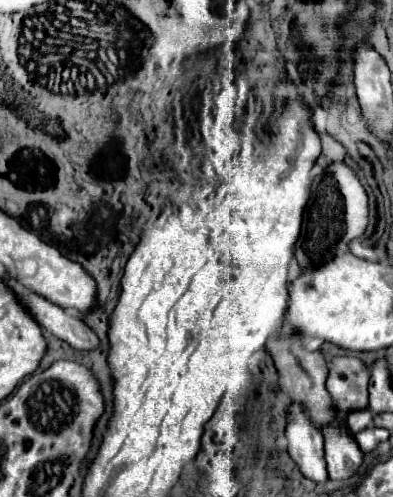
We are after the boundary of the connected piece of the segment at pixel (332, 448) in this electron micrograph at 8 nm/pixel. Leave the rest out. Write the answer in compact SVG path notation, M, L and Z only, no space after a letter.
M336 423L324 425L322 435L330 479L348 479L354 475L362 463L362 451L356 441Z

